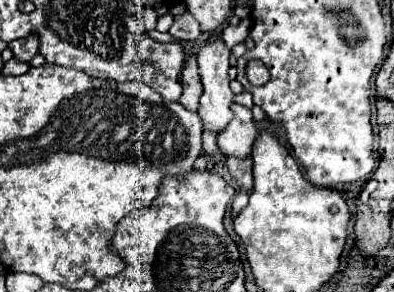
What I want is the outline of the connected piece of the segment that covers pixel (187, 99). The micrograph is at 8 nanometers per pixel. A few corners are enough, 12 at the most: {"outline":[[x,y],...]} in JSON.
{"outline":[[196,53],[188,55],[180,81],[184,93],[178,101],[196,111],[202,83]]}

